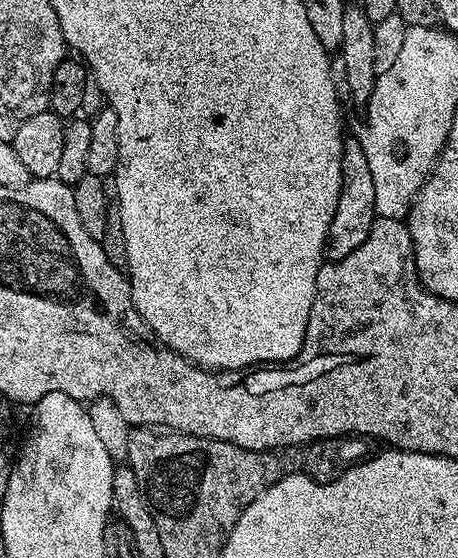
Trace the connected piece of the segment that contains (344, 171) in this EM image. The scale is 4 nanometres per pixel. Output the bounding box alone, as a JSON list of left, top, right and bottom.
[323,135,377,262]

